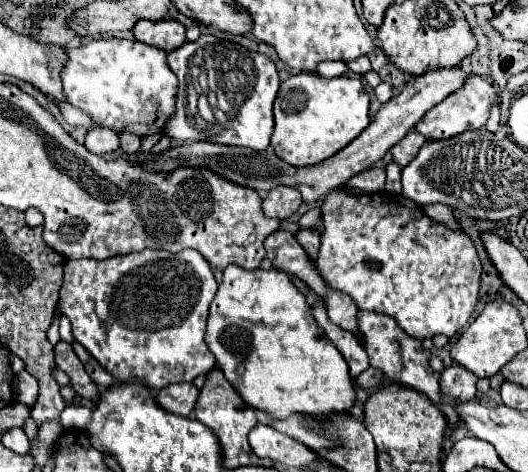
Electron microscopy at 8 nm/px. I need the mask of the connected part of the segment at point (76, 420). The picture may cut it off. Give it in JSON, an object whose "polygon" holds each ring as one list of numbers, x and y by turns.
{"polygon":[[66,405,64,411,60,413,60,423,64,429,84,429,88,427,92,417,92,409,86,405]]}

